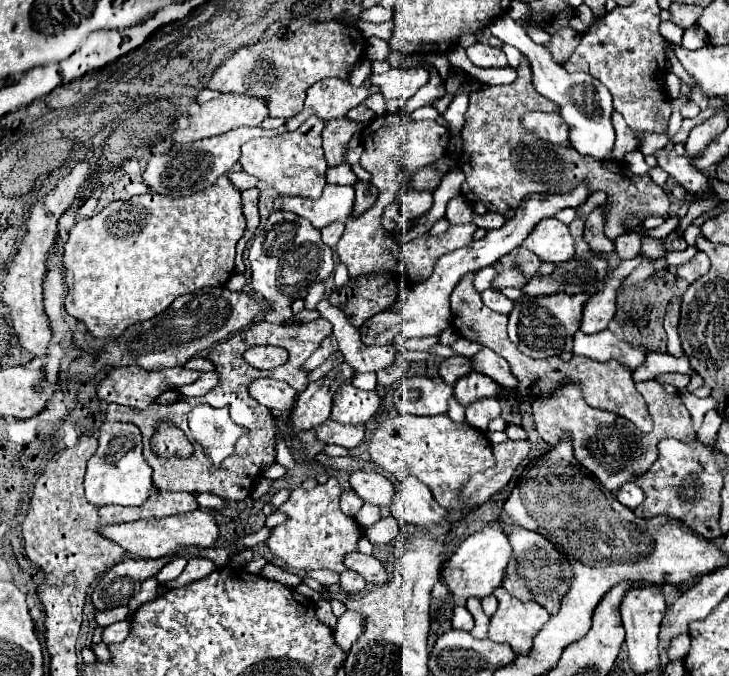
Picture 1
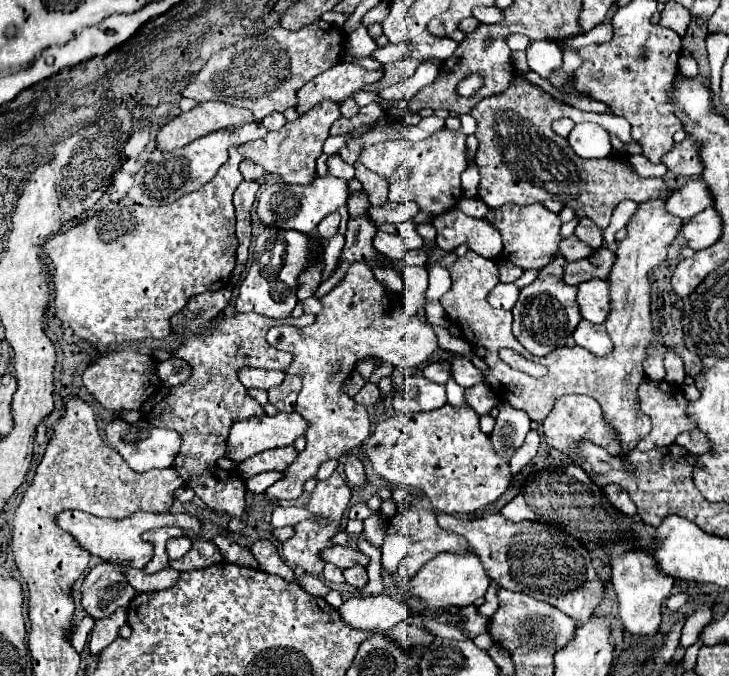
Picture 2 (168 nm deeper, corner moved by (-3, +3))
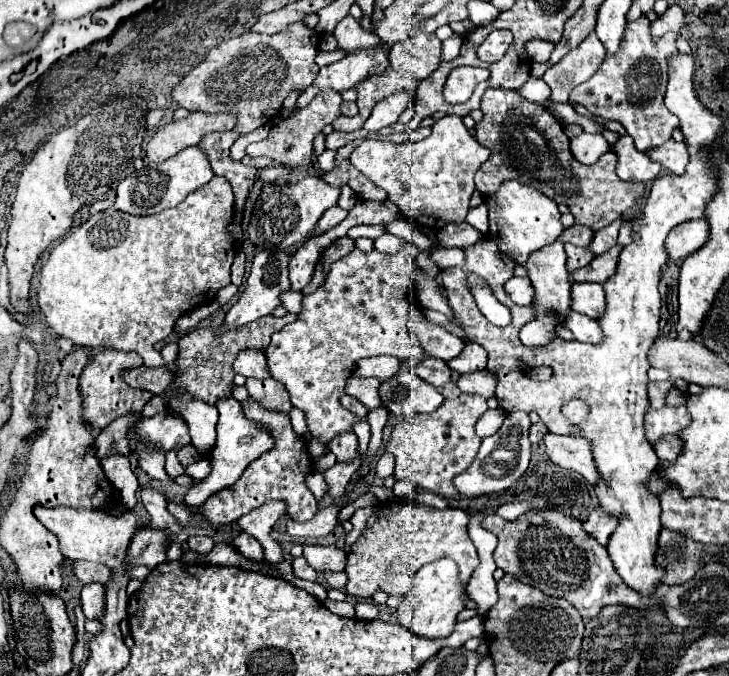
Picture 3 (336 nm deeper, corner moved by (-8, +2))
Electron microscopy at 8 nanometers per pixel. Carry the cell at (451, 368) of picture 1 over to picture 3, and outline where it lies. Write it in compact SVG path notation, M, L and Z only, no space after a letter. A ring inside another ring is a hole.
M427 357L421 363L417 363L415 373L423 381L431 383L433 387L443 387L447 381L451 381L451 369L449 369L449 365L445 361L441 361L441 359L433 359L433 357Z

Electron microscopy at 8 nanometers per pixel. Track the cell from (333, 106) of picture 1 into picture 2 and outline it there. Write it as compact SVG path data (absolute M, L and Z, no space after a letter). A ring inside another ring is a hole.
M340 62L302 86L302 90L298 92L296 112L304 114L306 110L314 108L324 100L332 100L340 104L346 98L352 98L352 94L360 92L366 84L374 84L380 78L382 72L364 70L354 62Z

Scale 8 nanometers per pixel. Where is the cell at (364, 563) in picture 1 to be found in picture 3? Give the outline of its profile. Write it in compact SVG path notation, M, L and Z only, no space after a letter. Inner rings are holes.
M305 545L303 557L315 571L343 571L345 569L345 551L335 545Z

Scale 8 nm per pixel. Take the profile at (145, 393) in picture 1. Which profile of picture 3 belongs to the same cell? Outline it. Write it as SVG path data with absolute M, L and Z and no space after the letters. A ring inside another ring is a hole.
M103 349L91 357L91 361L85 365L85 369L81 371L81 377L79 377L79 391L81 391L81 399L83 399L83 405L81 405L83 419L91 429L95 429L95 427L103 429L127 413L141 411L143 405L153 397L153 393L129 387L121 377L123 369L141 367L141 365L143 365L143 359L135 351L125 353L125 351L115 351L115 349Z

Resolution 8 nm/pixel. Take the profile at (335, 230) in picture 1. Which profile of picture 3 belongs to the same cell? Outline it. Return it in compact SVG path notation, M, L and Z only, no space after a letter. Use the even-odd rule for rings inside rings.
M329 207L329 209L323 213L323 217L319 219L317 227L319 227L321 231L329 231L329 229L333 229L335 225L339 225L345 217L347 217L347 211L345 211L345 209L341 209L341 207Z

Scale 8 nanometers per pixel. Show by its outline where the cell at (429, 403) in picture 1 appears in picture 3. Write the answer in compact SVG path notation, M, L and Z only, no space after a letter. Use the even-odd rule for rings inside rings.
M413 371L397 373L379 387L383 407L395 417L413 417L415 413L431 413L443 403L437 387L429 387Z

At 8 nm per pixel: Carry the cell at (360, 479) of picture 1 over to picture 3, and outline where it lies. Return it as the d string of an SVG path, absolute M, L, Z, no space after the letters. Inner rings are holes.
M353 431L339 433L329 443L329 451L337 457L337 461L341 461L341 459L353 459L353 455L357 455L357 447L359 447L357 445L357 435Z

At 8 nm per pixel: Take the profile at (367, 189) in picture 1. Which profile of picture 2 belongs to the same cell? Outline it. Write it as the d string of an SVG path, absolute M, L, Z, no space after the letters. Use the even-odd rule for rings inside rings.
M364 190L360 192L352 192L348 198L348 234L346 234L346 246L342 250L342 258L340 258L340 266L336 268L336 272L324 280L320 284L320 290L316 290L316 298L322 298L324 294L328 294L332 290L332 286L338 286L344 280L344 274L348 272L348 268L354 262L366 262L366 264L390 264L388 258L384 258L380 252L374 250L372 240L376 236L376 224L372 222L372 218L368 216L368 194Z

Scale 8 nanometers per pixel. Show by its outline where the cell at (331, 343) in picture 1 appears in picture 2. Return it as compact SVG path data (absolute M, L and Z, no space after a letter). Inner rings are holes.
M286 374L284 382L278 388L268 390L270 404L274 404L280 412L292 412L296 408L300 386L302 386L302 378L298 374Z

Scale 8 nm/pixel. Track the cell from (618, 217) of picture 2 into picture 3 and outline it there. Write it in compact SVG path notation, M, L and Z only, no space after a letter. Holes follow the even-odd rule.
M617 219L617 221L611 223L609 227L599 229L599 231L593 235L591 243L589 243L589 251L591 251L593 255L601 255L601 253L605 253L609 247L617 245L617 233L619 233L621 223L623 223L623 219Z

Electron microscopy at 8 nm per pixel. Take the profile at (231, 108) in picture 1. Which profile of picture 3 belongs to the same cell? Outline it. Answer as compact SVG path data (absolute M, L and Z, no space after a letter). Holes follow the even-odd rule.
M191 113L187 119L173 121L161 127L145 147L145 163L161 163L181 149L197 145L203 135L213 131L231 131L233 129L233 115L217 113Z

